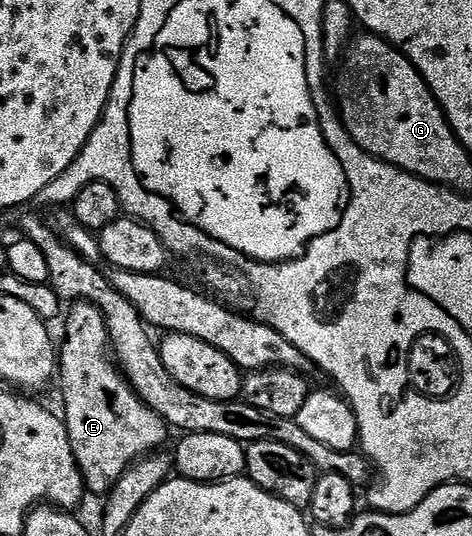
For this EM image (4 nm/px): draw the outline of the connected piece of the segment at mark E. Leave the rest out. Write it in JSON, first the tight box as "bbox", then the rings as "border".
{"bbox":[59,302,171,496],"border":[[[74,302],[64,315],[65,339],[59,342],[59,382],[61,378],[61,402],[65,405],[63,421],[71,440],[71,452],[77,461],[81,479],[90,495],[105,496],[127,472],[129,466],[162,449],[171,435],[170,427],[148,404],[133,391],[122,374],[120,366],[111,357],[109,329],[103,312],[91,302]]]}

